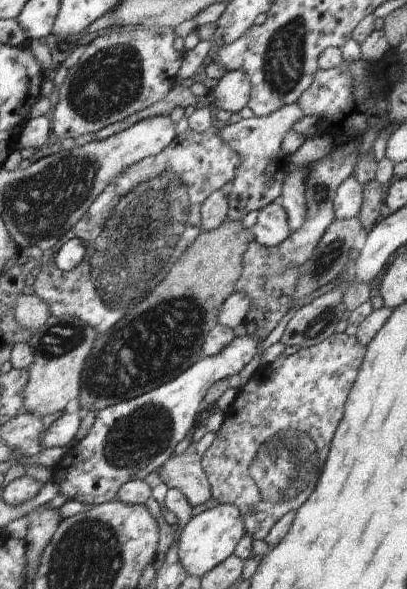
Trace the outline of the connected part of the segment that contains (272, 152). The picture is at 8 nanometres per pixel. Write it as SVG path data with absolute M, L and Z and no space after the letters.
M297 103L287 104L267 117L242 118L238 123L219 129L219 137L239 155L240 165L233 179L233 187L228 197L228 219L242 221L251 213L279 200L286 176L289 156L281 151L285 134L303 117L303 111Z

